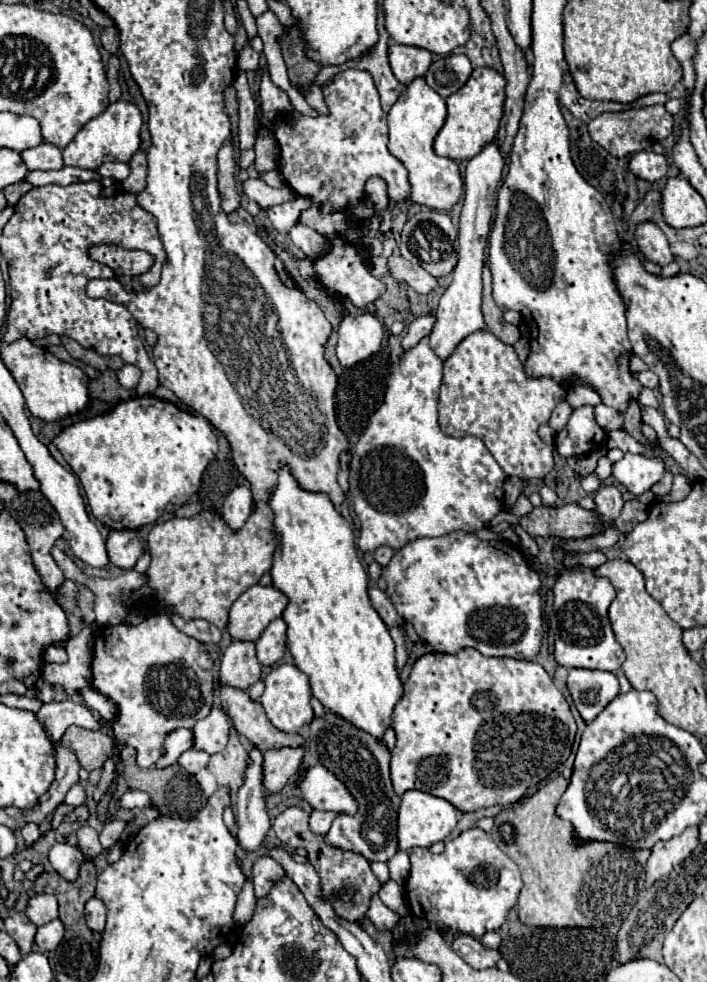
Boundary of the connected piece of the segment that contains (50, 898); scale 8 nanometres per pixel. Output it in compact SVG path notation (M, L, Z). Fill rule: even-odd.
M41 893L37 897L31 897L25 913L37 927L57 919L57 899L55 899L55 895Z

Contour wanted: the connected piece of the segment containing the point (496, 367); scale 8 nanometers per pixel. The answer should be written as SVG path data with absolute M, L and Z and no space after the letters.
M481 329L467 335L445 361L439 427L451 437L479 437L507 475L543 479L553 469L553 445L543 443L537 429L549 421L553 407L565 401L565 395L553 379L529 379L515 349Z

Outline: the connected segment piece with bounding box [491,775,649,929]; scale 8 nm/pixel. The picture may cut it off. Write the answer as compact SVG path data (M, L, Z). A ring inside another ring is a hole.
M559 775L533 797L505 807L491 831L493 841L517 863L523 889L519 895L519 919L533 927L609 927L621 925L637 903L645 885L649 851L633 851L615 843L577 843L571 823L557 817L557 797L567 789Z

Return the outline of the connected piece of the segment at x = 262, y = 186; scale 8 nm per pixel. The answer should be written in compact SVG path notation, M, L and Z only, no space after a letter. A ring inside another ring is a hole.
M259 177L257 179L247 179L243 183L243 191L245 191L245 195L249 199L253 199L265 211L267 211L267 207L273 207L273 205L279 205L279 203L297 199L297 195L293 195L293 191L287 185L283 185L281 189L273 189L265 181L261 181Z

